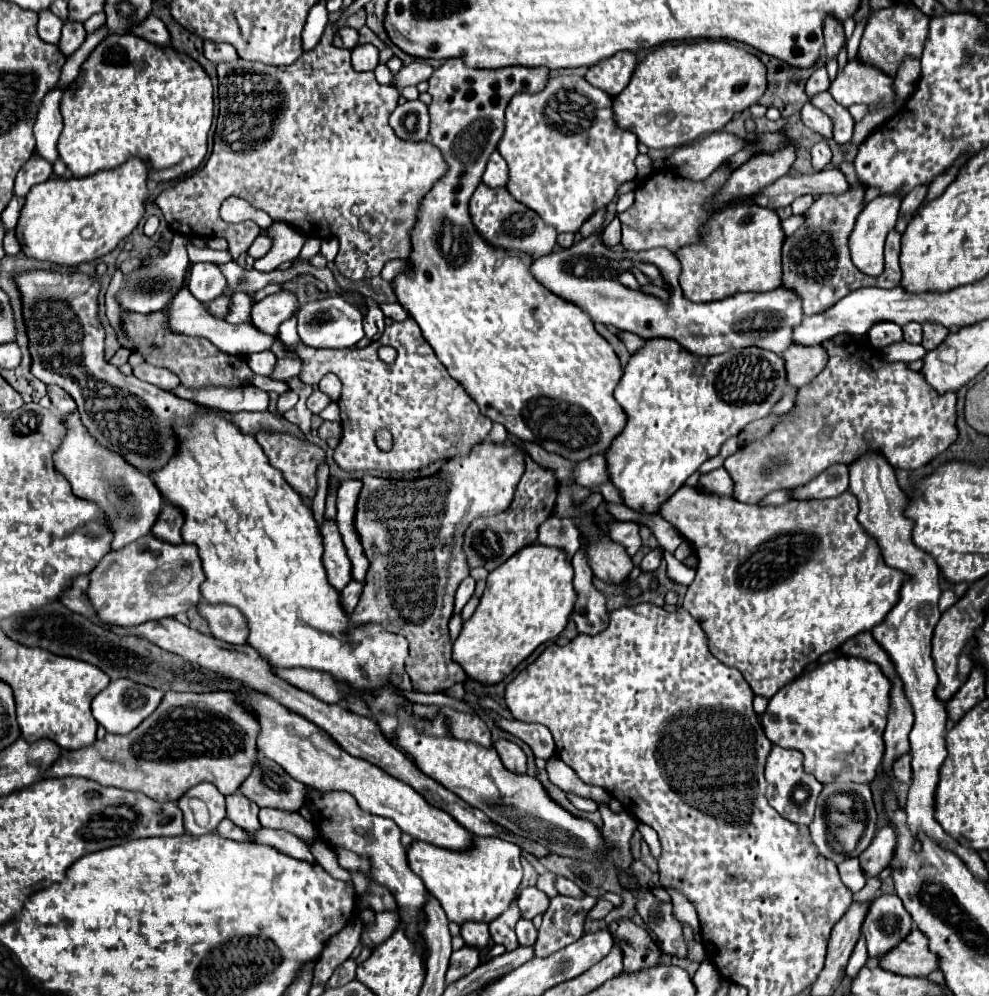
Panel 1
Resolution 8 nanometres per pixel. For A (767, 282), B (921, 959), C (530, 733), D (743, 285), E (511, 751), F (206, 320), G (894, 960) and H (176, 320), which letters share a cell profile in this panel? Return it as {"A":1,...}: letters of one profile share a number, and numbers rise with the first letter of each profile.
{"A":1,"B":2,"C":3,"D":1,"E":4,"F":5,"G":2,"H":5}

